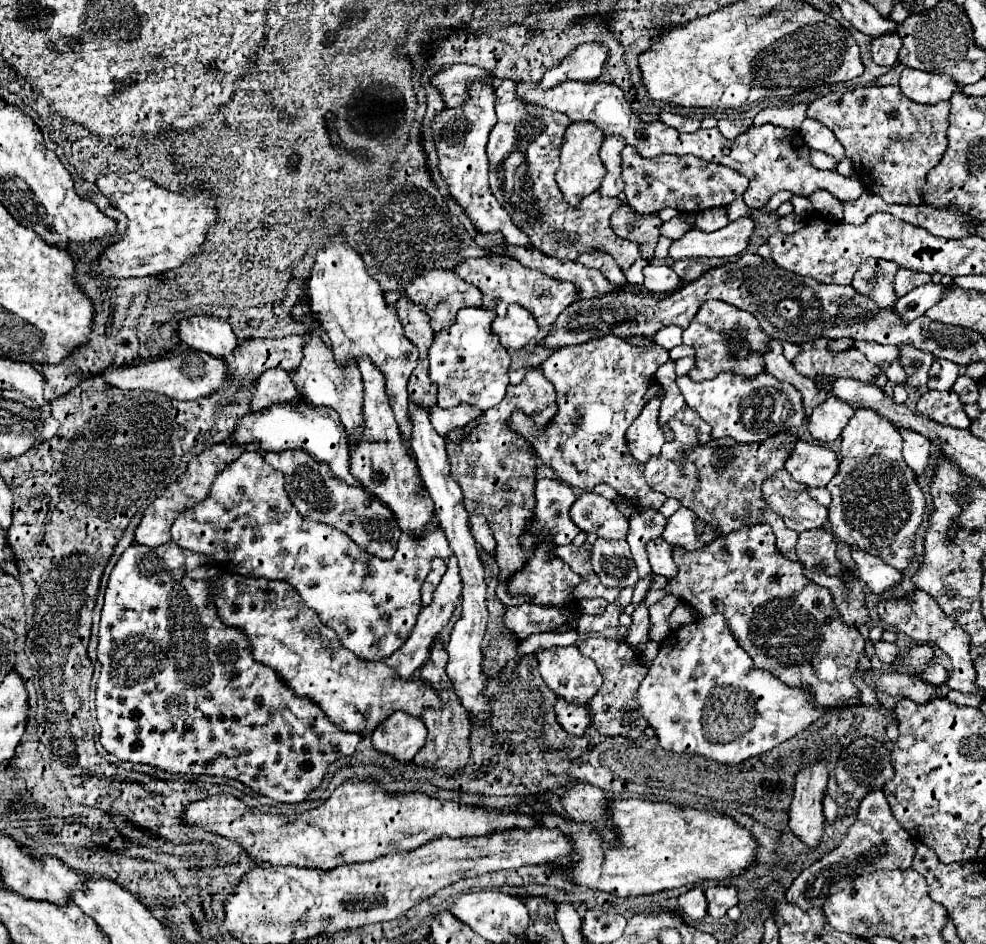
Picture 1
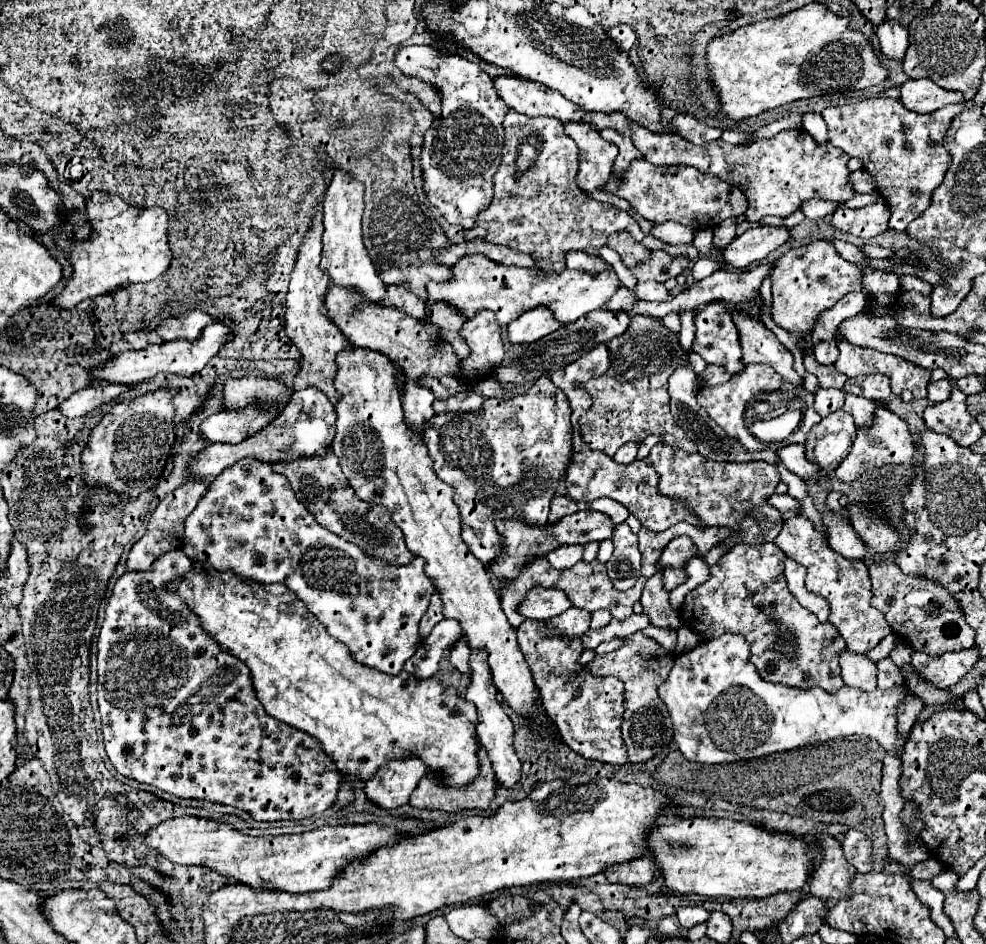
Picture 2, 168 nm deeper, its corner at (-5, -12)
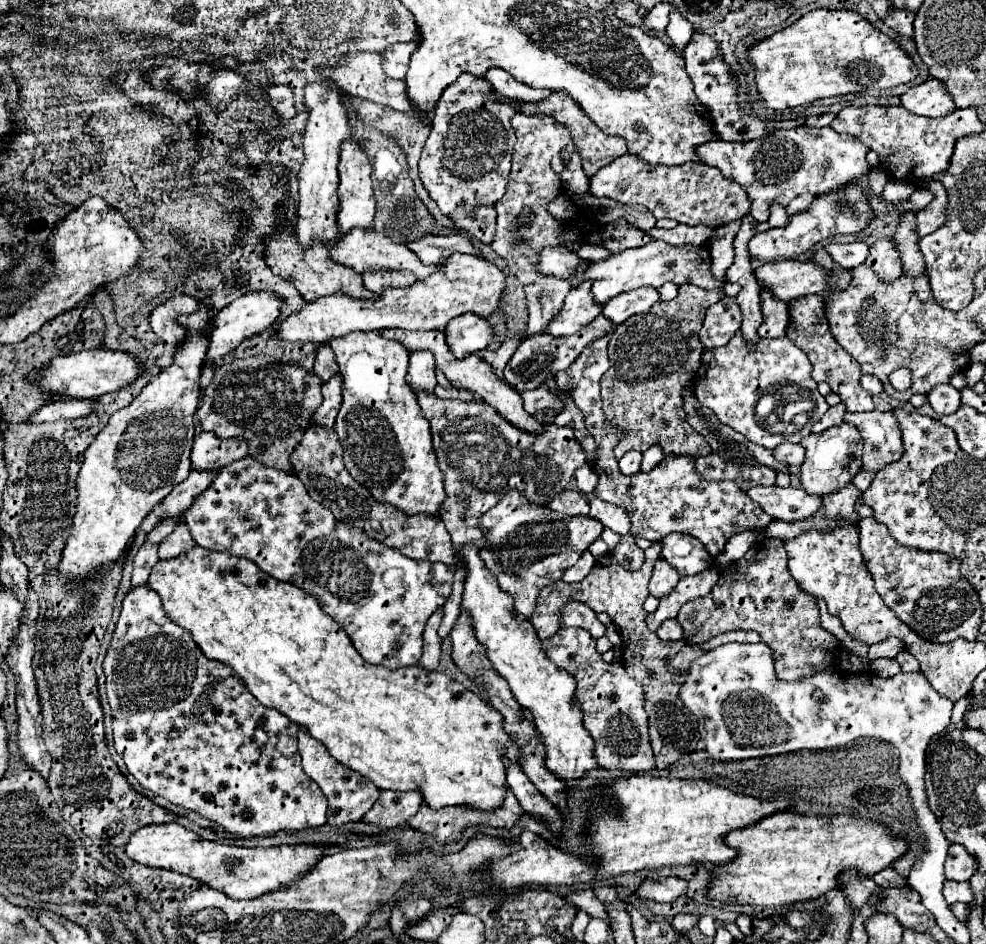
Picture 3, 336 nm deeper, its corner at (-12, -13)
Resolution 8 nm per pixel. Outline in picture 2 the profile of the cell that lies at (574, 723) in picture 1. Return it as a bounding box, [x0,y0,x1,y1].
[517,620,627,764]

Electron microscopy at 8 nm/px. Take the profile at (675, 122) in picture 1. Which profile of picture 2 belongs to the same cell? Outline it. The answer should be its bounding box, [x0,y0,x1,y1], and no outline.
[671,114,723,145]

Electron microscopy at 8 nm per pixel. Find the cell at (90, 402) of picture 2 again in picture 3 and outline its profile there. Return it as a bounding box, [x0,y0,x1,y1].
[32,399,94,423]

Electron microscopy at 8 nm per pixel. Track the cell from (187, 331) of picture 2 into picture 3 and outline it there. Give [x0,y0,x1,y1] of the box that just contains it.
[150,295,198,347]

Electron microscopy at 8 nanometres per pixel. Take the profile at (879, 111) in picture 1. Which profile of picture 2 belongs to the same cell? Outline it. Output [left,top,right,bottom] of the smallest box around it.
[821,98,963,230]

